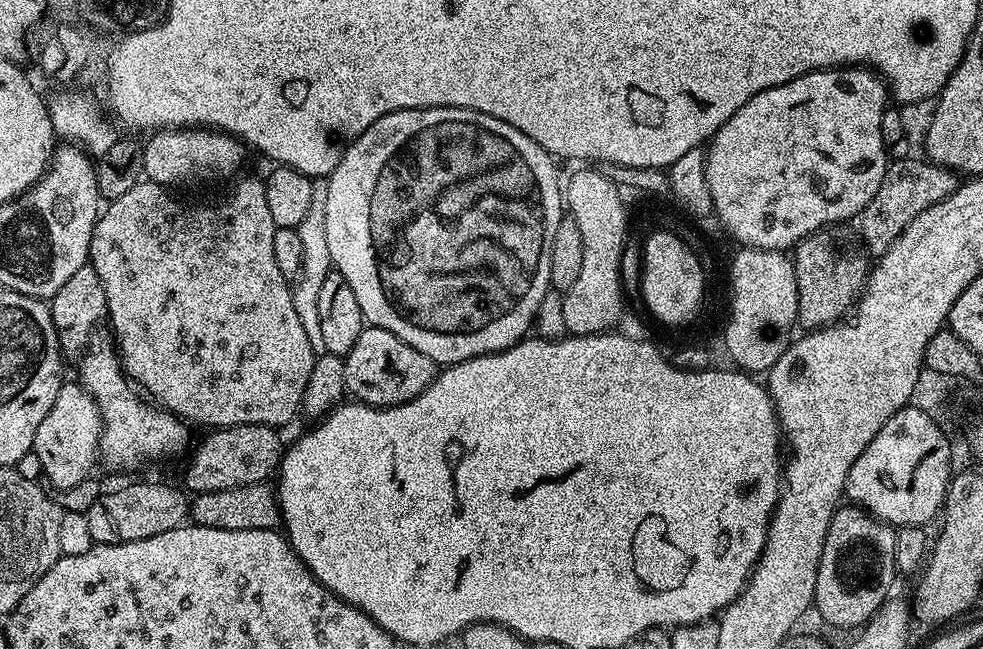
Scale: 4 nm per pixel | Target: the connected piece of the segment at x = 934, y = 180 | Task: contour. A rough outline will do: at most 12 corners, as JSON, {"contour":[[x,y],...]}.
{"contour":[[931,162],[889,163],[858,217],[875,250],[958,187]]}

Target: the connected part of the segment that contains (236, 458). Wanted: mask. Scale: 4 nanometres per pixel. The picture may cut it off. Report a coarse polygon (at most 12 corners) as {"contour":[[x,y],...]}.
{"contour":[[271,424],[213,431],[196,448],[189,493],[258,484],[277,471]]}

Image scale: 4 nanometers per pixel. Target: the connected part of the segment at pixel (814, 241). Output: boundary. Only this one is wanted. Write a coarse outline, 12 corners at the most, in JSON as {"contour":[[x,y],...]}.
{"contour":[[831,231],[794,249],[798,320],[808,330],[857,299],[869,261]]}

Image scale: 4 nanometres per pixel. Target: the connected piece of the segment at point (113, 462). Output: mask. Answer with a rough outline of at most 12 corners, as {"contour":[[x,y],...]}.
{"contour":[[111,347],[79,357],[102,425],[99,463],[132,472],[188,444],[189,425],[132,389]]}

